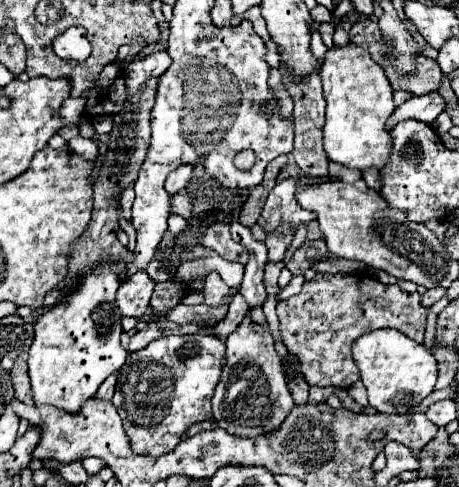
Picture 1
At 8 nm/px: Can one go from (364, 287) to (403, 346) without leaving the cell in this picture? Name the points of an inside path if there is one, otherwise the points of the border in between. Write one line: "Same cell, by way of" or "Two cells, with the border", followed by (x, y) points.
Two cells, with the border (354, 343), (360, 336), (374, 330), (396, 329), (414, 340), (414, 342), (423, 344)

